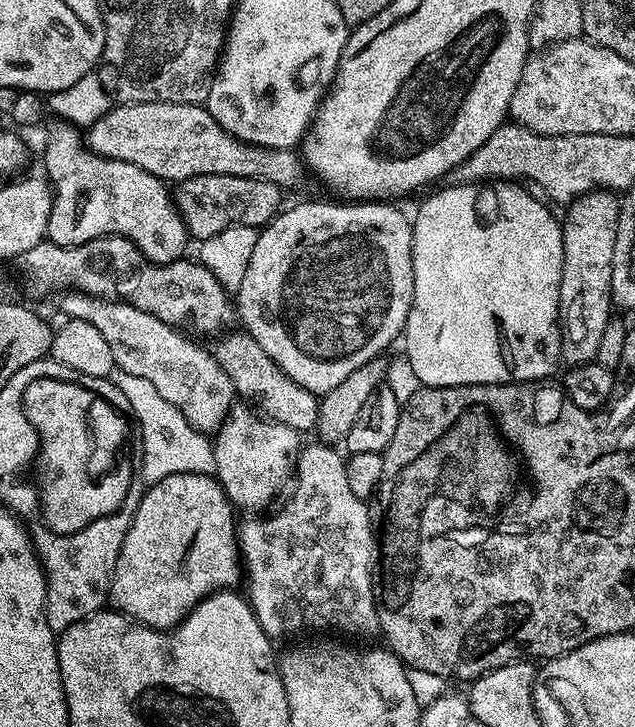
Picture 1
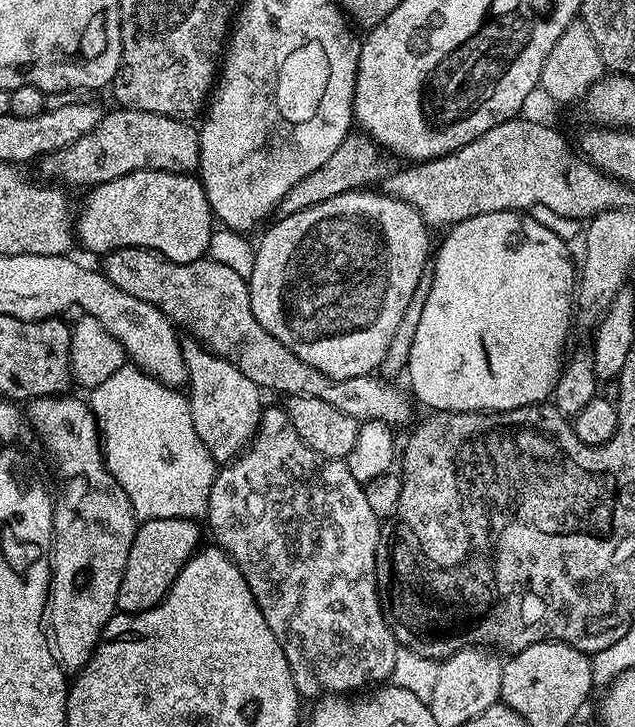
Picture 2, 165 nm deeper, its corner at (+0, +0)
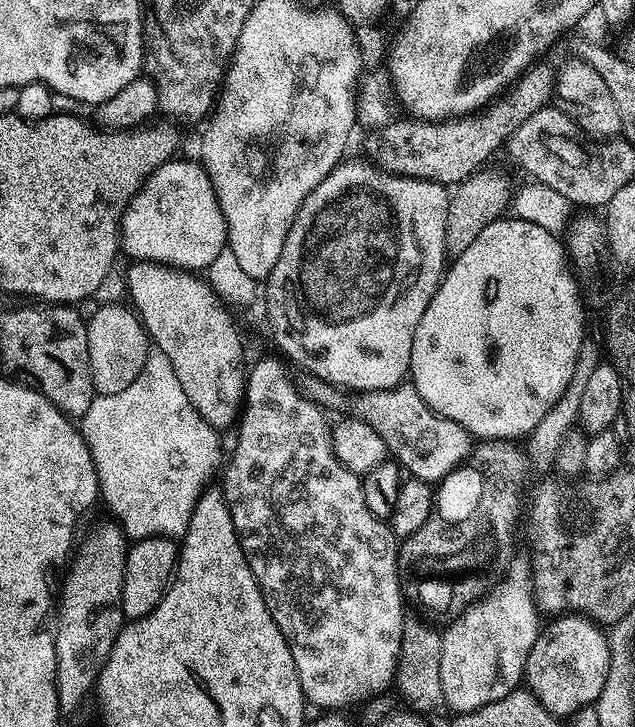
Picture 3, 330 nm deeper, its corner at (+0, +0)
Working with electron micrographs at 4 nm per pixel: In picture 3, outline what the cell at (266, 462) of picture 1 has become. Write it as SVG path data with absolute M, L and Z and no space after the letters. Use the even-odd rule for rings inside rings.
M148 260L129 265L124 284L132 299L131 307L148 331L155 351L170 358L170 366L174 366L186 398L190 398L190 406L206 418L211 428L225 430L231 424L233 427L244 401L246 364L243 364L244 344L228 305L216 297L207 279L196 277L199 275L195 271L152 264Z

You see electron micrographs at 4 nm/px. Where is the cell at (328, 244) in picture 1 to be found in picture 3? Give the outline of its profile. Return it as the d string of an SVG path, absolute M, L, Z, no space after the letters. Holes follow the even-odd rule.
M345 158L332 169L312 193L302 202L290 230L286 234L286 246L282 246L282 255L278 257L278 266L268 276L268 324L272 327L272 336L276 344L285 352L293 365L305 368L309 377L324 380L336 390L353 388L356 394L385 392L388 388L396 388L405 383L412 367L412 347L414 346L414 330L418 330L418 322L422 322L422 314L426 314L426 306L440 289L440 282L446 271L447 208L450 192L443 184L435 184L429 180L415 180L409 176L396 176L393 172L381 168L379 164L368 160L351 160Z

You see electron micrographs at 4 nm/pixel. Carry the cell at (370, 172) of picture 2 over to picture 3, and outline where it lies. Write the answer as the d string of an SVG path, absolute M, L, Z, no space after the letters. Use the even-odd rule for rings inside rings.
M537 62L526 69L503 94L496 97L482 110L451 120L395 119L387 128L375 133L375 163L396 176L409 176L415 180L429 180L435 184L457 186L483 169L488 159L508 143L510 134L538 110L553 103L557 73L544 62Z

